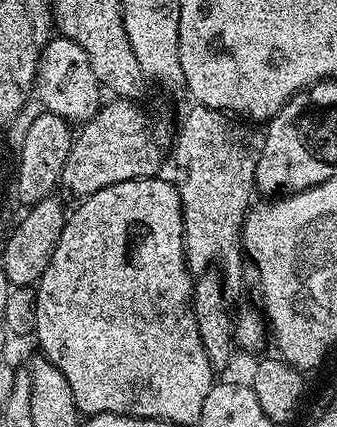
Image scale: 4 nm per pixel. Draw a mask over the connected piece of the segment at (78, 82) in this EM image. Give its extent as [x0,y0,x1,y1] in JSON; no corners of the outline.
[34,37,102,124]

